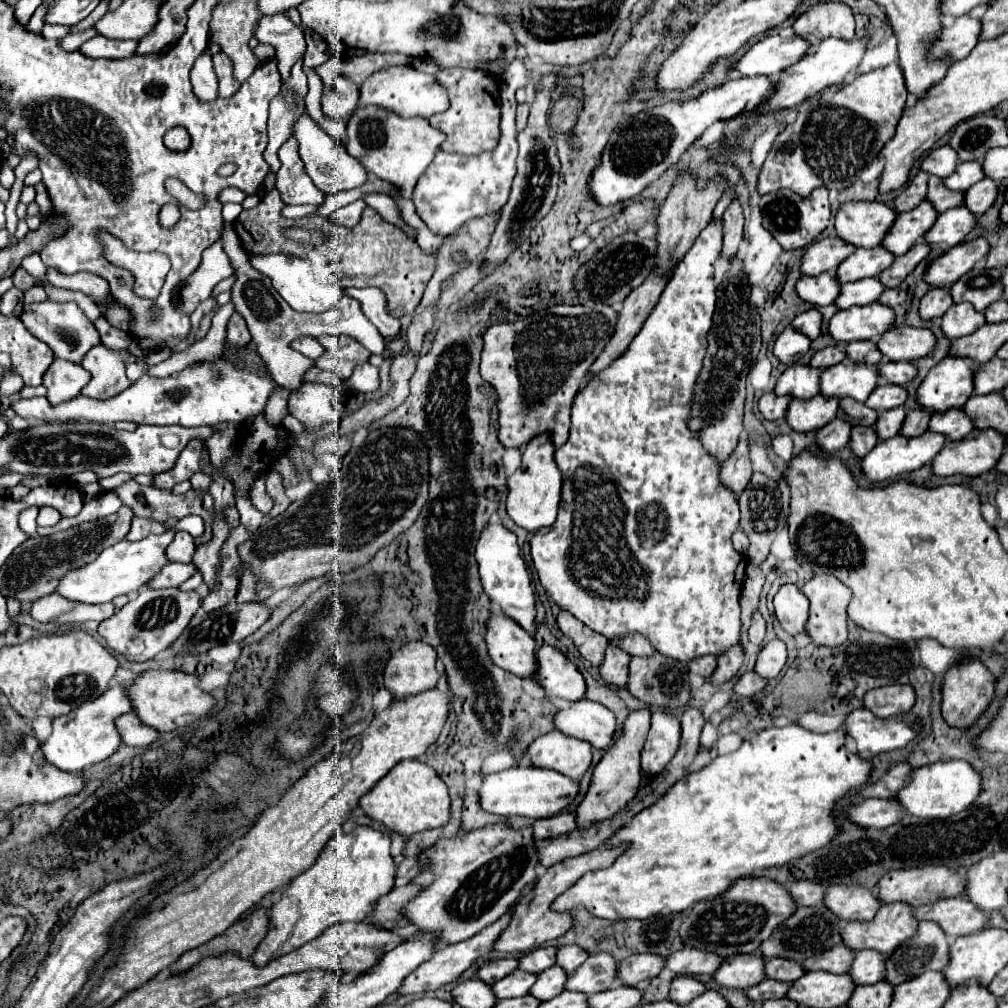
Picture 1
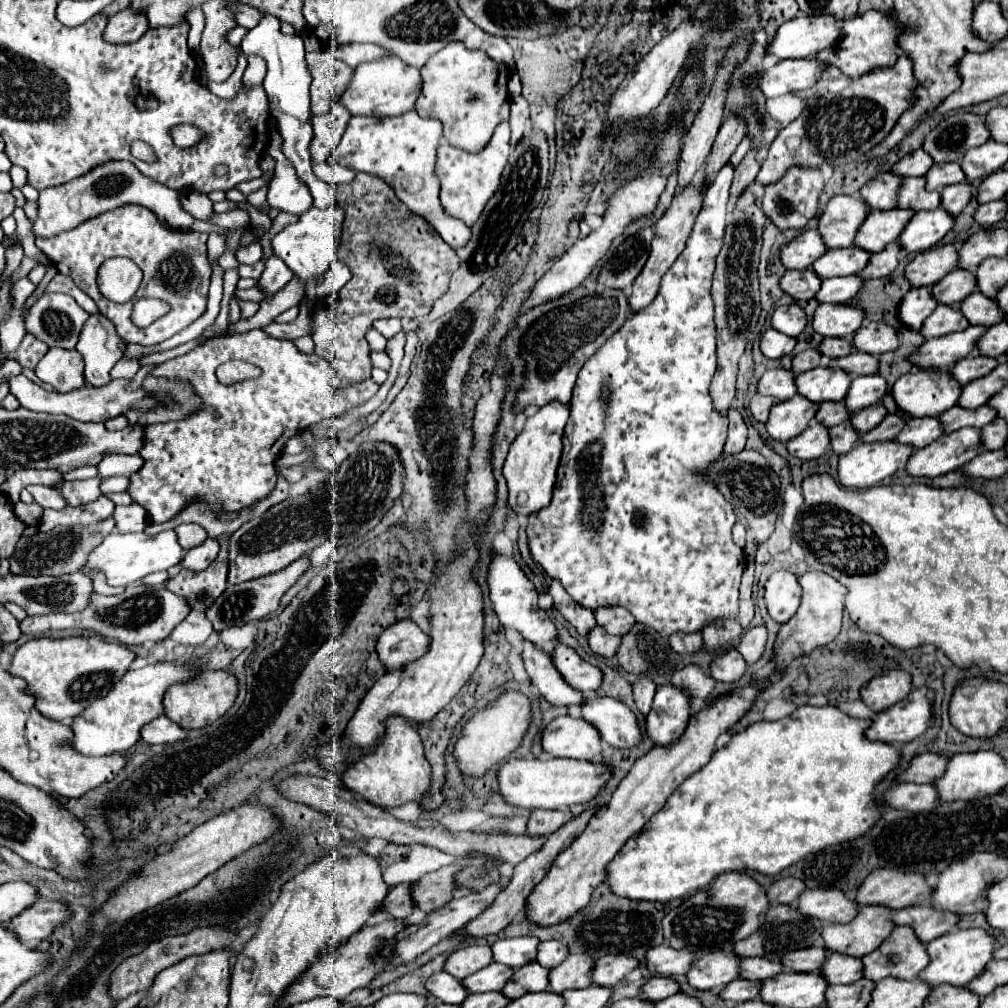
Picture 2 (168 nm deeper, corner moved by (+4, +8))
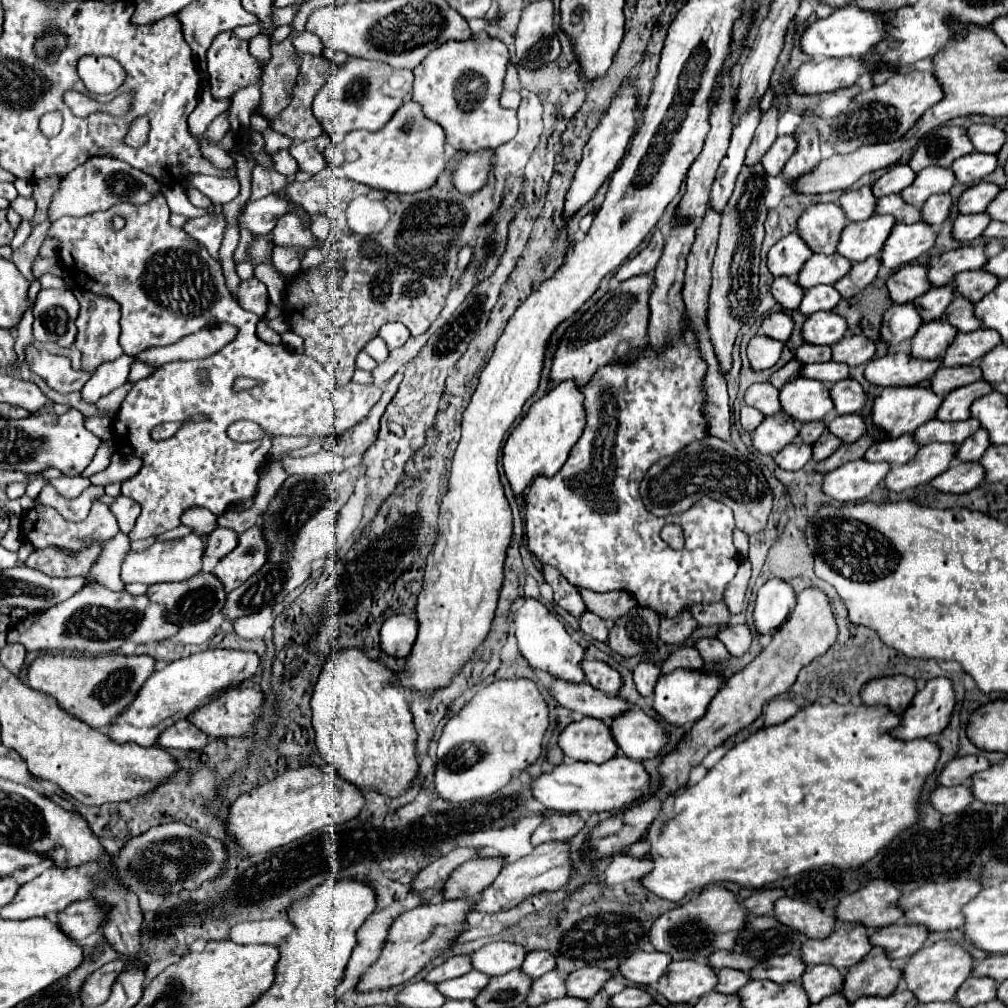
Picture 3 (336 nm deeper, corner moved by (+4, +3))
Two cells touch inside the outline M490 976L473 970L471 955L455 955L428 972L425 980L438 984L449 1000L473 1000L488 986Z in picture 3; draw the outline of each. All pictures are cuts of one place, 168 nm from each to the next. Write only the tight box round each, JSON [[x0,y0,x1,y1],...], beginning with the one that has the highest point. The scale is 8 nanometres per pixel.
[[425,954,473,984],[438,970,490,1000]]

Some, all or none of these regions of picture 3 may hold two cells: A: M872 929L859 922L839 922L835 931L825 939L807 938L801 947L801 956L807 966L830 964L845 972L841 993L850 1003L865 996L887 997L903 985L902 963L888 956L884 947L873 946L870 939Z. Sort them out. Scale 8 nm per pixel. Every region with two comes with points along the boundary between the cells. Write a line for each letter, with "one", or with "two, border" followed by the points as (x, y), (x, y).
A: two, border (873, 946), (858, 962), (844, 971)

